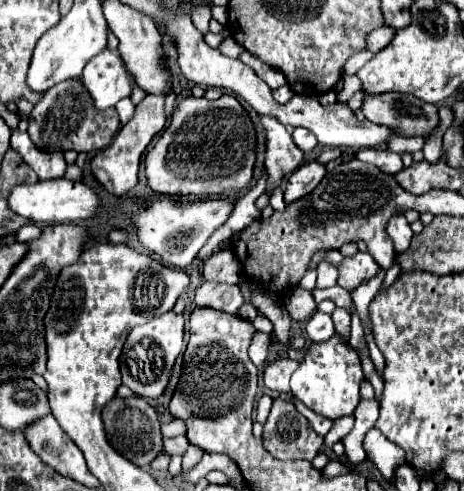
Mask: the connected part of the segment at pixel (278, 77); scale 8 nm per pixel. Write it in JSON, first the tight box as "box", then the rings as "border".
{"box":[239,52,287,90],"border":[[[243,52],[243,54],[239,56],[239,60],[243,60],[247,66],[251,66],[253,72],[255,72],[271,90],[287,84],[287,80],[285,80],[285,76],[283,76],[281,70],[277,70],[277,68],[273,68],[273,66],[267,66],[265,62],[259,62],[259,58],[255,58],[253,54]]]}

